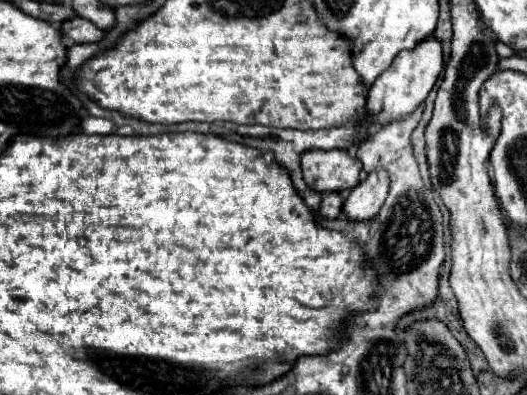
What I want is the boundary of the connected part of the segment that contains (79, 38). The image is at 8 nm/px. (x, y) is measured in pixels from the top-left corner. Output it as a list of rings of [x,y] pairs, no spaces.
[[[72,17],[62,21],[60,31],[66,39],[72,39],[76,43],[92,43],[92,41],[100,41],[102,37],[102,29],[94,27],[90,21],[82,17]]]

